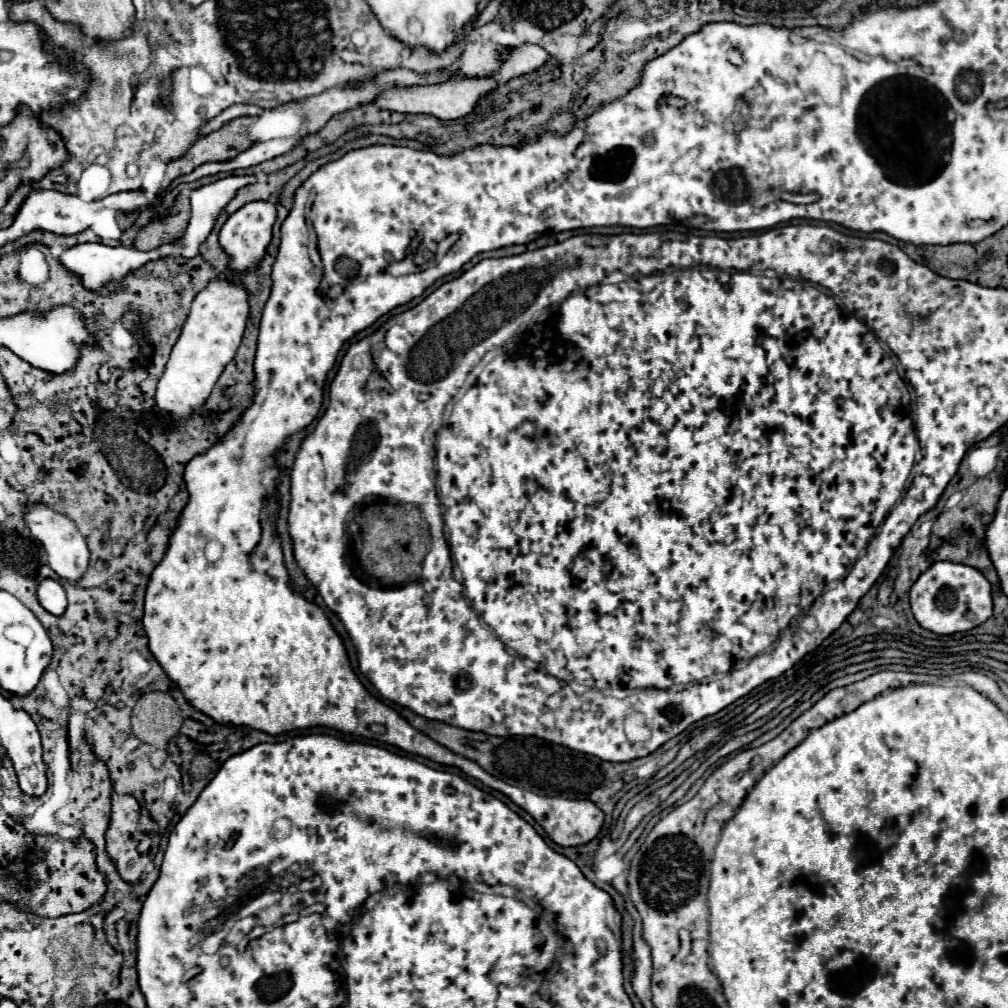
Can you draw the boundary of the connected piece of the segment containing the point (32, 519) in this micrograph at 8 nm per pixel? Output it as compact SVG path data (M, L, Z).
M47 505L27 507L25 521L27 521L27 527L31 529L31 535L43 543L43 547L45 547L45 551L49 555L49 567L59 577L63 577L63 579L67 579L71 583L77 583L85 575L85 571L89 567L89 549L87 549L87 543L83 539L83 535L77 531L75 523L69 517L49 509Z

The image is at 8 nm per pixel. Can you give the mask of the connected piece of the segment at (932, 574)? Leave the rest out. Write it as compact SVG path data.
M949 561L933 563L911 587L909 603L913 617L923 629L929 629L937 635L951 635L957 631L969 631L985 623L993 613L991 585L989 581L973 567Z

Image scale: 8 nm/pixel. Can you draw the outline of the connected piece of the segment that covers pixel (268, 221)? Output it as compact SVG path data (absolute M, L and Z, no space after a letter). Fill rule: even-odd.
M253 201L253 203L247 203L245 207L241 207L239 211L235 211L225 221L225 225L221 227L221 233L219 233L219 241L221 241L221 247L225 249L225 253L231 257L231 267L235 271L251 269L263 259L265 249L271 241L271 227L275 223L275 217L277 217L277 211L275 211L273 203Z

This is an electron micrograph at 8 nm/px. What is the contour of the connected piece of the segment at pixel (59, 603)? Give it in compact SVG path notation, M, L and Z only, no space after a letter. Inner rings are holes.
M45 579L45 581L39 583L37 599L39 599L39 603L41 603L51 615L63 615L65 609L67 609L65 589L63 589L61 583L55 581L55 579Z

